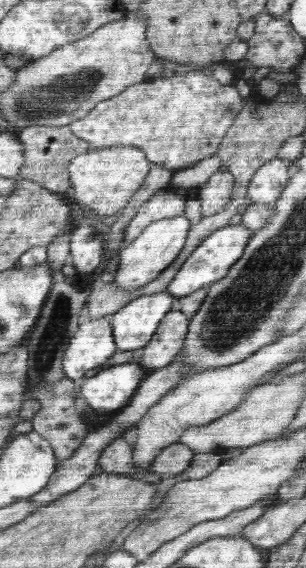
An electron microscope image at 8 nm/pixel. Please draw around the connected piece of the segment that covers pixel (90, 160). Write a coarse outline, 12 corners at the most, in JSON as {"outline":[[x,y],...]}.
{"outline":[[133,145],[70,162],[73,199],[115,218],[151,171]]}

